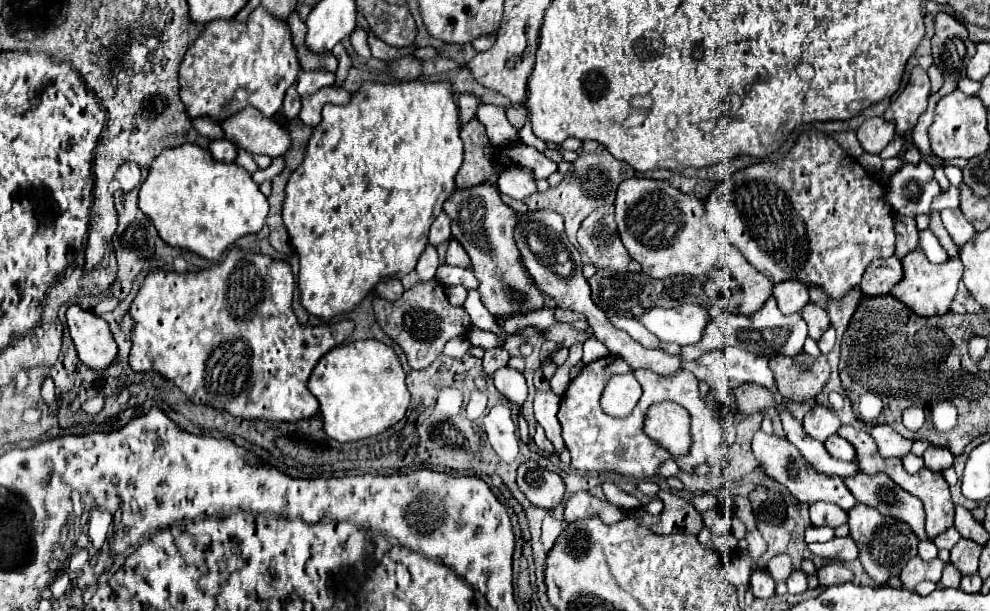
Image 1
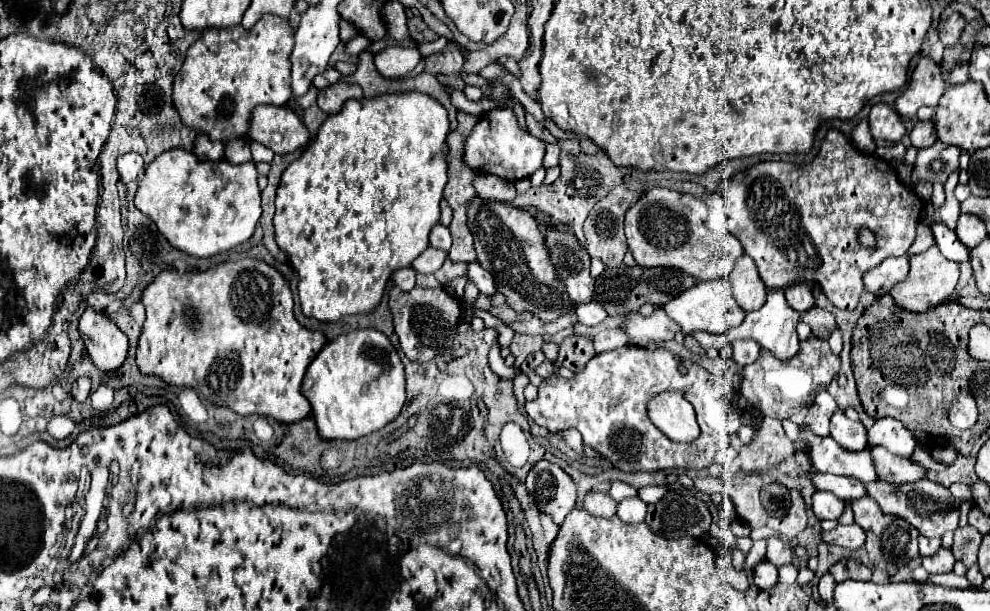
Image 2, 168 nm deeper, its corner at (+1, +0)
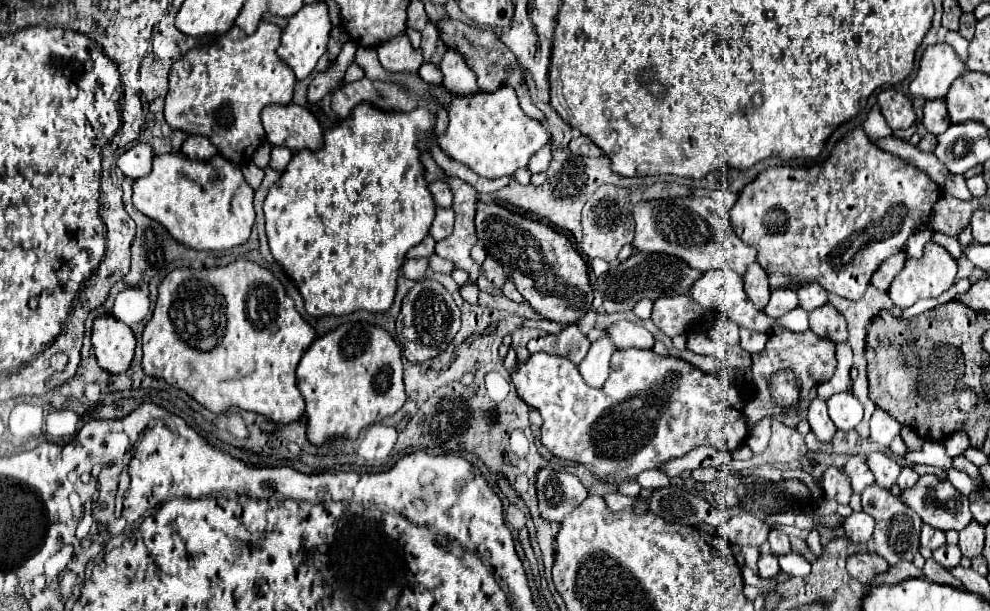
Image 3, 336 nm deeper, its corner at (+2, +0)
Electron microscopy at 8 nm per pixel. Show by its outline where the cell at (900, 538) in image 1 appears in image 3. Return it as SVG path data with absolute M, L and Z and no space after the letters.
M877 485L867 487L861 493L861 501L863 501L863 511L869 513L875 519L875 533L873 533L873 541L875 541L875 551L885 557L891 565L897 565L899 561L913 561L913 555L919 551L919 531L921 531L921 517L915 511L909 511L909 507L905 507L905 503L901 503L899 493L891 491L891 489L883 489Z

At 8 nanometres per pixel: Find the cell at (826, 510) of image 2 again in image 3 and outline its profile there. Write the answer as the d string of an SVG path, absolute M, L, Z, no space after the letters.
M829 467L821 477L821 485L829 501L837 501L841 505L849 503L853 489L849 487L849 479L845 479L845 471L841 471L841 467Z

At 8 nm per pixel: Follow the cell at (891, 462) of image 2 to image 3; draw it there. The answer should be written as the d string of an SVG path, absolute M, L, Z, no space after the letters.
M905 467L905 469L901 471L901 477L897 479L897 485L899 485L901 489L909 489L909 487L915 487L915 485L917 485L917 479L919 479L919 473L913 471L911 467Z

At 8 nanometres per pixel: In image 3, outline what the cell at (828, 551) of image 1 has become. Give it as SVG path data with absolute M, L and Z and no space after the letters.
M865 511L861 513L853 513L851 517L845 519L843 529L845 535L853 541L853 543L867 543L873 537L873 527L875 527L875 519L871 515L867 515Z

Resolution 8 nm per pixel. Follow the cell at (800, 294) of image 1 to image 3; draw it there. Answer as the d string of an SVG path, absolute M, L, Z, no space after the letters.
M807 283L807 285L801 285L797 289L797 295L799 295L799 305L805 309L805 311L813 311L821 305L827 303L827 291L821 289L817 283Z

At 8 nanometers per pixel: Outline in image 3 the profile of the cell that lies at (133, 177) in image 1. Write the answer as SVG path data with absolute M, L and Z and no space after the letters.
M137 143L117 159L117 167L131 179L139 179L151 171L155 153L149 143Z

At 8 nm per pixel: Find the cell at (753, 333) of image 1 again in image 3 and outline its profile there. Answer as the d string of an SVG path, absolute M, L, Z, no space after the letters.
M787 287L787 289L781 289L781 291L771 291L771 301L767 303L765 313L769 317L781 317L787 311L795 309L797 305L799 305L799 301L797 301L795 289L789 289Z

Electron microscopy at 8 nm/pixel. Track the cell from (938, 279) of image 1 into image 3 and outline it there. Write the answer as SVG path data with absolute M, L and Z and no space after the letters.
M927 243L925 255L921 259L907 259L903 271L893 279L889 287L889 297L899 309L907 309L921 299L935 299L945 293L955 283L955 275L957 261L945 251L945 247L941 247L939 243Z

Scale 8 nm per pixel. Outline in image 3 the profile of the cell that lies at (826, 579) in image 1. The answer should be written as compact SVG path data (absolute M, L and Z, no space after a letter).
M857 553L847 561L849 575L863 583L871 583L877 575L887 573L889 567L891 565L885 563L885 559L881 559L877 553Z

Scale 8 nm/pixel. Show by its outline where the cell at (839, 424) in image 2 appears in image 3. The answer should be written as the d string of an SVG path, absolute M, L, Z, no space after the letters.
M835 393L827 399L829 415L837 429L851 431L857 427L857 423L863 419L863 405L853 393Z

